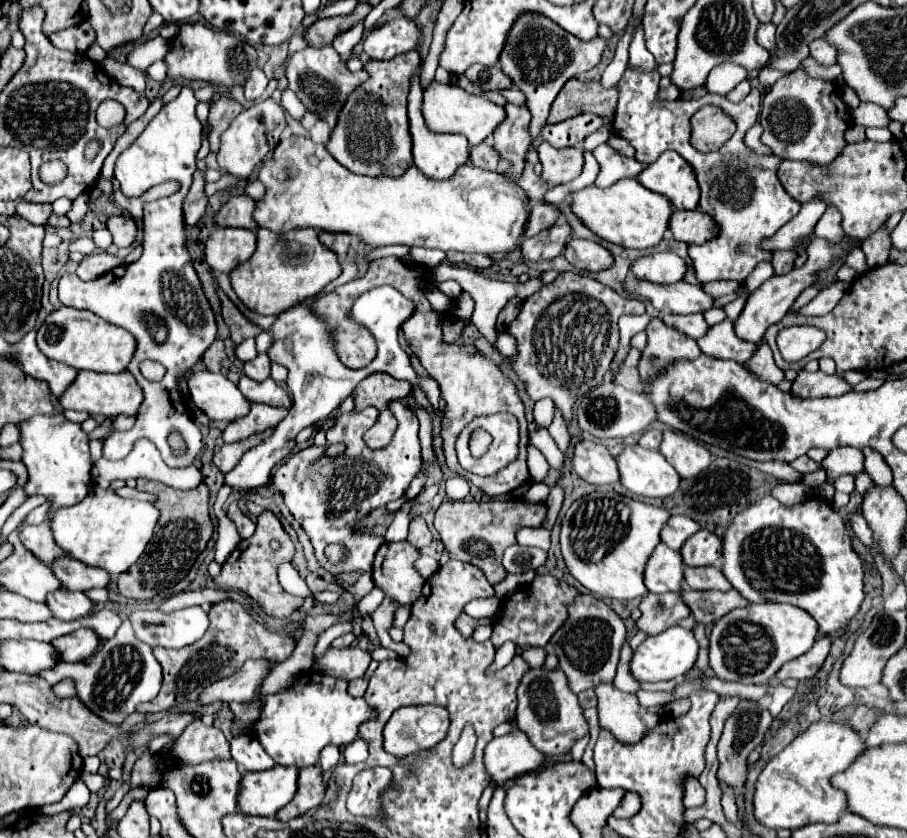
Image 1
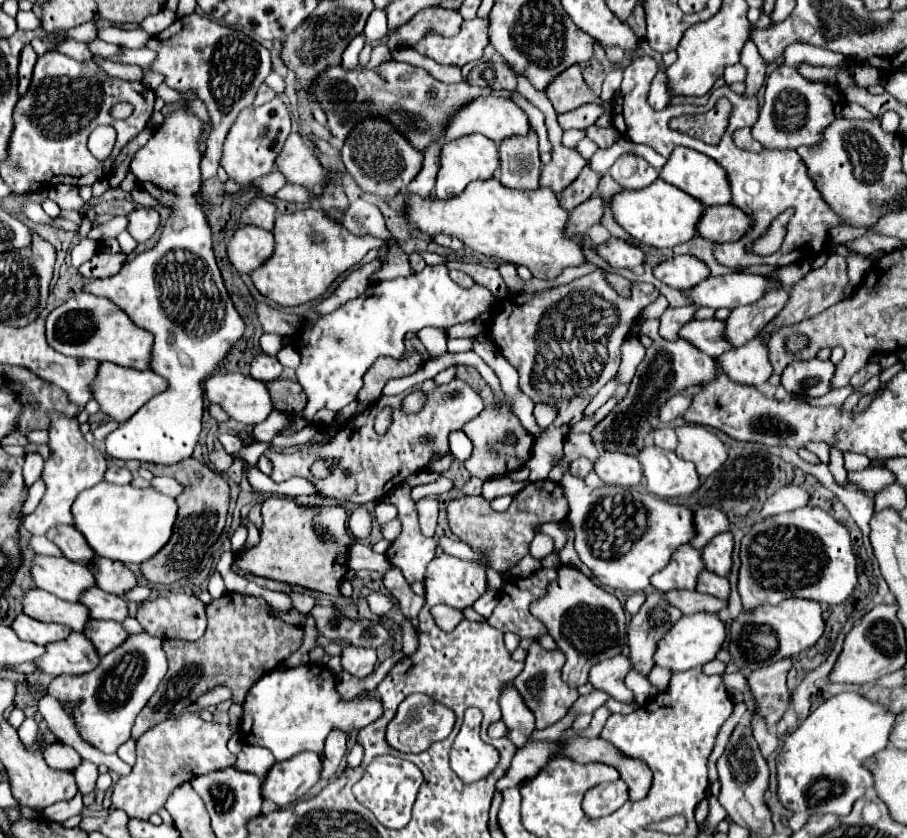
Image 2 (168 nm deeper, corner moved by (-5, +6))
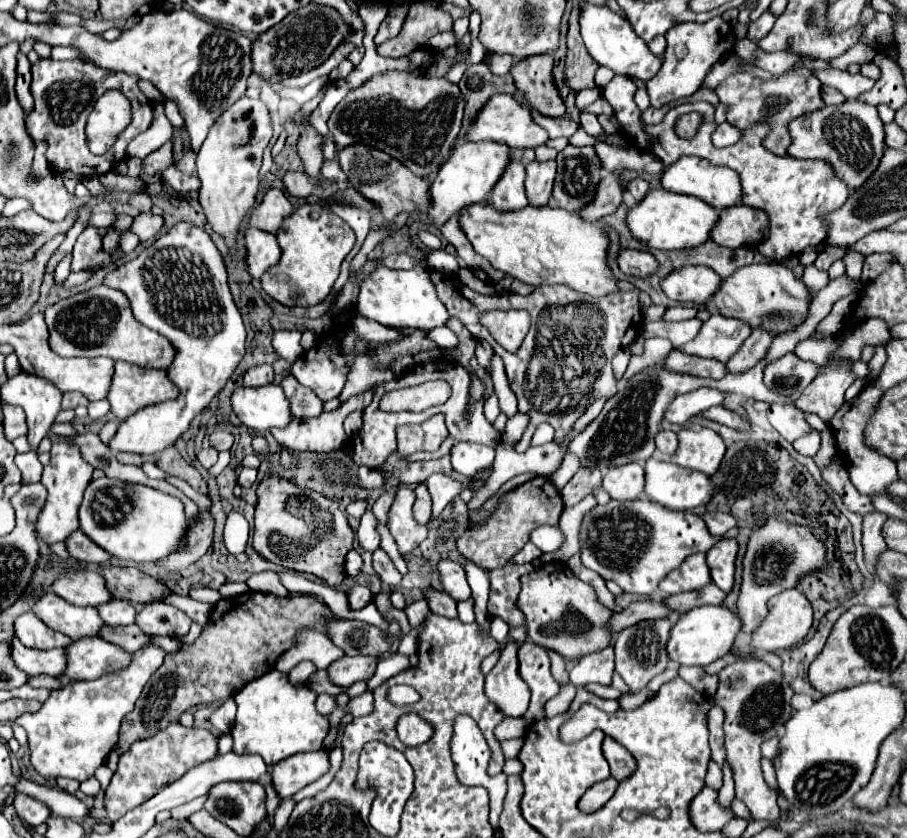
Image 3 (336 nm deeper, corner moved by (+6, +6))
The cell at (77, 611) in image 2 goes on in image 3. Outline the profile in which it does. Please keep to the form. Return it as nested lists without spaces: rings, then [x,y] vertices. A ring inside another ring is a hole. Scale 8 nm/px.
[[[55,593],[41,595],[35,605],[33,613],[51,629],[57,629],[59,633],[71,637],[77,641],[79,637],[97,635],[99,627],[103,625],[99,613],[95,607],[77,607],[67,603]]]

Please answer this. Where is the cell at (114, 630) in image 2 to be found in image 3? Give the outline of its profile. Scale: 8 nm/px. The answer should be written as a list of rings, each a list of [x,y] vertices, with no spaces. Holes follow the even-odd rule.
[[[103,625],[99,629],[99,637],[133,653],[137,649],[141,649],[143,645],[149,645],[149,637],[137,627],[137,625],[127,625],[127,627],[109,627]]]

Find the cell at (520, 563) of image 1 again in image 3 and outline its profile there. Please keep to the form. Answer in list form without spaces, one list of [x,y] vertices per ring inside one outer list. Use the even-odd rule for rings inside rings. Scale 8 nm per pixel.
[[[539,527],[531,533],[531,543],[537,545],[543,553],[549,553],[561,547],[563,535],[557,527]]]

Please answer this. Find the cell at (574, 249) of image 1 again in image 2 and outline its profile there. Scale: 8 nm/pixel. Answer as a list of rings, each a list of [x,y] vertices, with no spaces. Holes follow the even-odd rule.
[[[608,239],[606,243],[598,245],[596,251],[616,269],[624,267],[624,269],[638,269],[644,265],[646,261],[646,255],[644,251],[638,247],[638,245],[632,245],[628,241],[622,241],[622,239]]]

